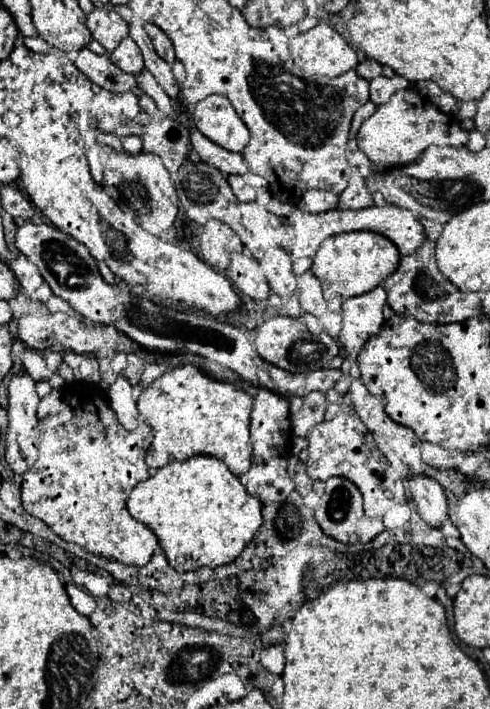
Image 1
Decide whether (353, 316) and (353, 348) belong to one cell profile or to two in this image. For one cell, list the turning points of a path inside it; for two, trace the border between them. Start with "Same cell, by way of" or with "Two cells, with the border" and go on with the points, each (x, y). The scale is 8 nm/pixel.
Same cell, by way of (346, 323)

